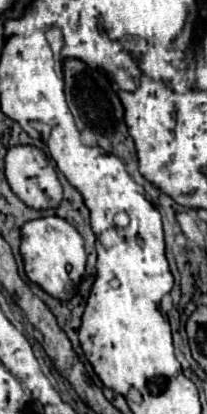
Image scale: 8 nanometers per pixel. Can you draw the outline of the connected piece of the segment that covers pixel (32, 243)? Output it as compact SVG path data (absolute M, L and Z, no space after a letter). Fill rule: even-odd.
M39 217L39 219L27 221L21 227L21 257L25 265L25 275L29 277L29 281L37 283L57 299L71 299L75 295L77 275L83 273L87 255L83 247L83 237L71 223L67 223L61 217ZM67 265L79 267L79 271L69 273Z

